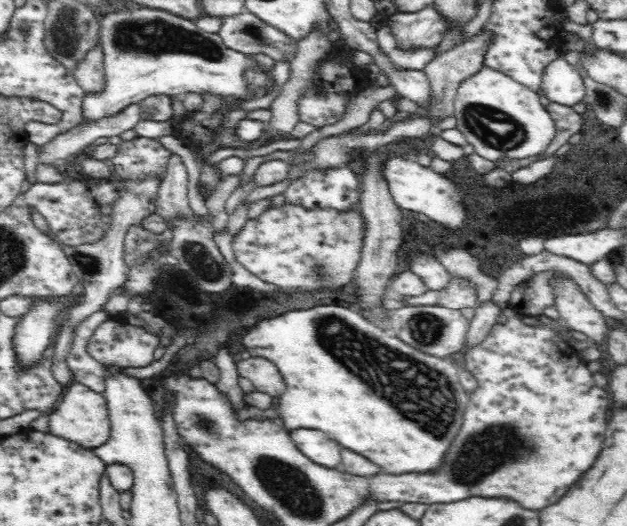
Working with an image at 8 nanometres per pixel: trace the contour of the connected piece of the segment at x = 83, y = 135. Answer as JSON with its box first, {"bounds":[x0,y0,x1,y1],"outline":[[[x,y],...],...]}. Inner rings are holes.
{"bounds":[40,103,140,166],"outline":[[[140,103],[132,104],[128,106],[128,108],[124,108],[118,116],[102,118],[102,120],[98,120],[98,122],[81,122],[79,126],[72,128],[72,130],[68,130],[68,132],[64,132],[64,134],[60,134],[60,136],[56,136],[52,142],[48,142],[48,144],[44,144],[44,146],[40,147],[40,154],[43,158],[47,158],[46,163],[58,166],[69,154],[80,154],[85,146],[92,143],[107,141],[111,136],[118,136],[122,134],[122,132],[126,132],[126,130],[132,130],[140,120]]]}

